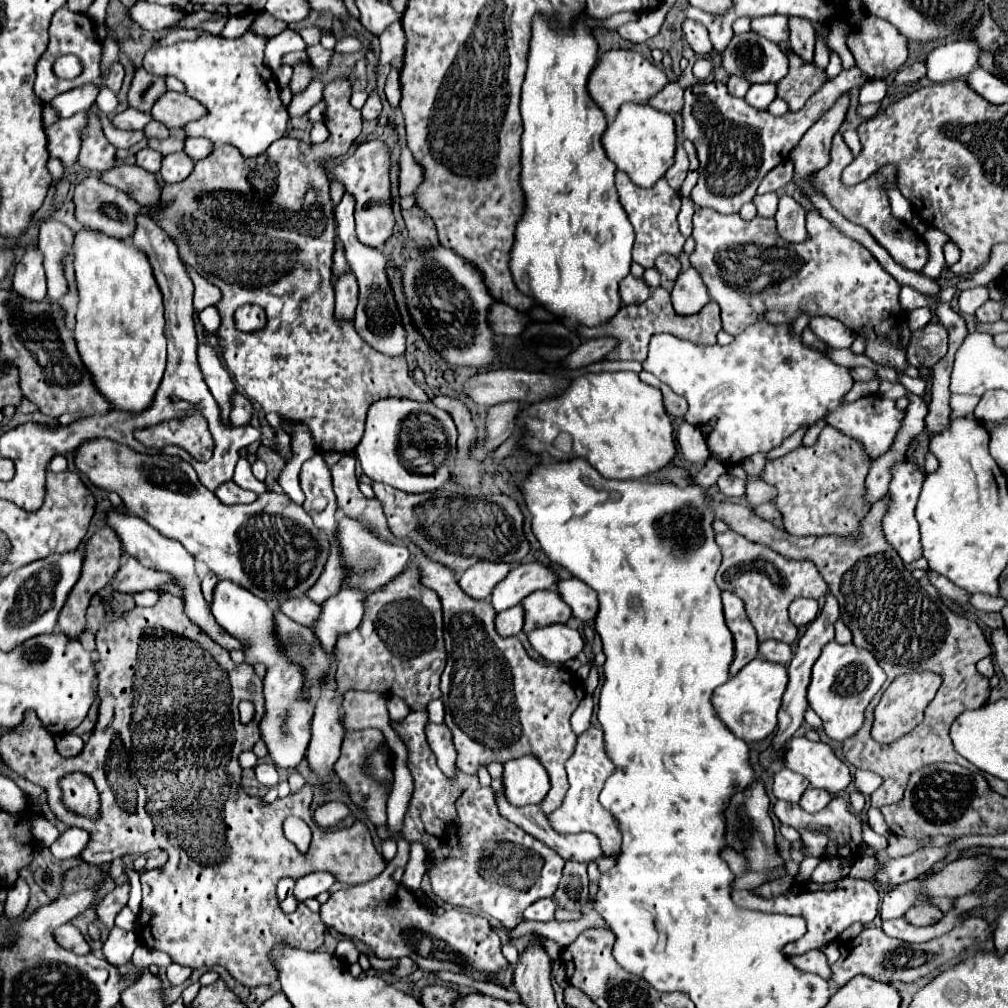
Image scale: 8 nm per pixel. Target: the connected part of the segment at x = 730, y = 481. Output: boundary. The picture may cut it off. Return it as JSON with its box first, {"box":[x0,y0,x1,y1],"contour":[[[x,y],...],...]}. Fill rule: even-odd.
{"box":[717,473,747,497],"contour":[[[723,473],[719,477],[717,485],[719,485],[721,493],[727,495],[727,497],[743,497],[745,495],[745,487],[747,487],[747,481],[745,479],[739,479],[739,477],[731,475],[731,473]]]}

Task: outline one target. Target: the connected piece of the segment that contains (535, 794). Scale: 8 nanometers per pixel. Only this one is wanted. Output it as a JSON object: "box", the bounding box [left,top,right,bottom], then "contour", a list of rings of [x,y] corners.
{"box":[503,755,549,805],"contour":[[[535,755],[515,757],[503,763],[503,793],[511,805],[537,805],[549,793],[549,775]]]}

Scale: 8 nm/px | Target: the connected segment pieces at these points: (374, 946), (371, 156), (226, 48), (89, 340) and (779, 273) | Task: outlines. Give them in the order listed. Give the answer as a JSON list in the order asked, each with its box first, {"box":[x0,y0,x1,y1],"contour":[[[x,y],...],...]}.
[{"box":[321,839,513,987],"contour":[[[401,839],[397,841],[395,859],[387,863],[385,871],[379,877],[363,885],[331,893],[329,901],[321,905],[321,921],[347,939],[363,941],[379,959],[409,957],[419,965],[421,971],[465,973],[477,981],[495,979],[501,985],[511,987],[513,969],[501,955],[501,939],[491,927],[487,927],[489,921],[485,917],[473,915],[463,909],[449,909],[443,915],[435,915],[429,907],[423,907],[413,891],[393,881],[393,871],[405,865],[407,859],[409,843]]]},{"box":[327,139,395,249],"contour":[[[371,139],[361,143],[345,161],[337,163],[333,169],[327,171],[327,177],[331,181],[339,181],[345,187],[345,191],[351,193],[357,201],[355,225],[357,225],[359,241],[377,249],[393,235],[393,227],[395,227],[389,171],[391,171],[391,153],[381,139]]]},{"box":[143,33,289,157],"contour":[[[245,33],[239,39],[201,35],[197,41],[181,41],[169,47],[153,45],[143,59],[143,69],[151,75],[173,75],[185,83],[187,95],[201,101],[209,115],[185,125],[191,137],[205,137],[213,143],[235,145],[243,157],[257,157],[287,133],[289,113],[279,99],[273,71],[263,61],[267,39]]]},{"box":[73,231,167,413],"contour":[[[99,231],[75,235],[75,275],[79,289],[73,337],[95,389],[115,411],[141,413],[151,407],[167,363],[163,301],[143,251]]]},{"box":[689,209,909,373],"contour":[[[695,209],[693,237],[697,245],[689,259],[701,273],[711,299],[721,307],[723,331],[739,335],[761,317],[771,325],[791,325],[803,313],[827,315],[869,341],[863,355],[873,363],[905,373],[909,369],[905,349],[887,343],[893,327],[905,319],[899,305],[901,285],[863,245],[839,233],[817,211],[807,215],[807,225],[809,239],[805,243],[787,243],[779,237],[775,219],[743,221],[739,215]]]}]

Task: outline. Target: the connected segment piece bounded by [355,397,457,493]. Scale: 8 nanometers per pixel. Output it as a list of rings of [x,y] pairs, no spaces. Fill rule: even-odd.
[[[383,399],[383,401],[375,401],[375,405],[371,405],[369,413],[367,413],[367,425],[365,425],[365,433],[363,439],[357,445],[357,457],[361,461],[363,473],[371,479],[371,481],[379,481],[379,483],[387,483],[395,489],[407,491],[407,493],[427,493],[427,491],[435,491],[441,489],[451,475],[450,467],[453,467],[454,462],[446,460],[433,475],[421,475],[421,473],[413,473],[409,469],[405,469],[399,461],[399,433],[401,433],[401,423],[409,417],[409,415],[419,415],[419,413],[427,413],[433,419],[437,419],[448,437],[450,449],[456,449],[457,428],[451,419],[449,413],[437,409],[435,405],[431,405],[431,401],[427,403],[417,403],[417,401],[409,401],[409,399]]]

